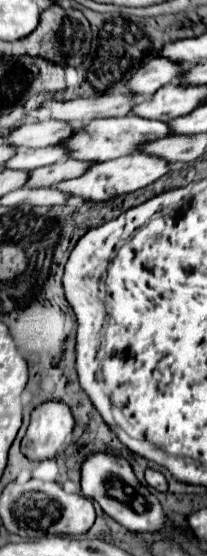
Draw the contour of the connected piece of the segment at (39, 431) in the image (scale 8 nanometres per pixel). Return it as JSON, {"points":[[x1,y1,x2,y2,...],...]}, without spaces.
{"points":[[48,400,38,404,30,414,30,426,22,440,22,452,34,460,52,458,48,452,58,452,62,440,66,440,74,430,72,412,68,412,68,404,60,404,60,400]]}

